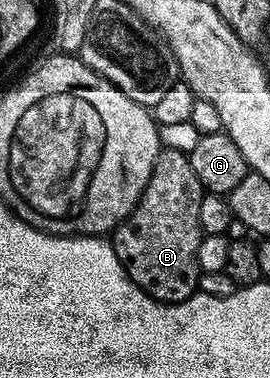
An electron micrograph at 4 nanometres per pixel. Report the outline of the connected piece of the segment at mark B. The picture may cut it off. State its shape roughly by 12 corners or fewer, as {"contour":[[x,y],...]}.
{"contour":[[159,149],[112,231],[124,272],[157,302],[199,289],[204,191]]}

